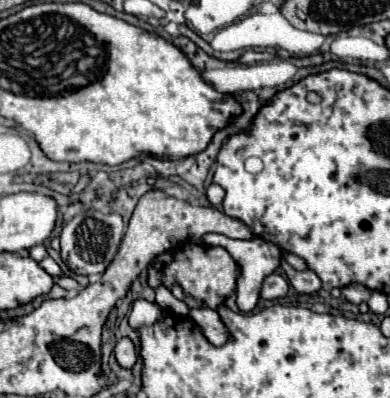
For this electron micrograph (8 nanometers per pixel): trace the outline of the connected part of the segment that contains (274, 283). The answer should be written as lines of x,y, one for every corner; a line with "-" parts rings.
274,272
264,278
262,288
260,288
260,298
276,300
276,298
284,298
286,292
288,292
288,282
278,272

